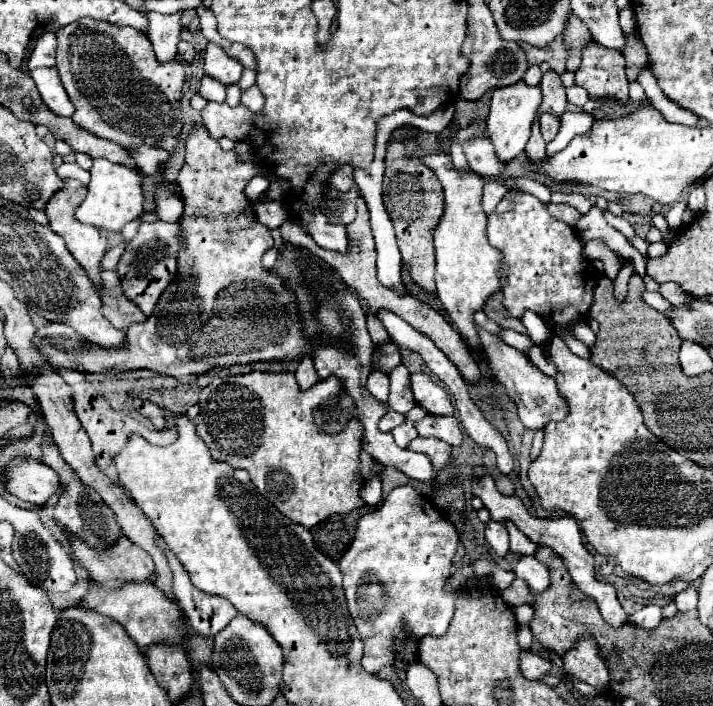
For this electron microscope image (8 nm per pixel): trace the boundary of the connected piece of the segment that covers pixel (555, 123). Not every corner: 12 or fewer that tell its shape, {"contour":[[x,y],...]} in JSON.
{"contour":[[541,115],[541,133],[547,143],[555,139],[561,119]]}

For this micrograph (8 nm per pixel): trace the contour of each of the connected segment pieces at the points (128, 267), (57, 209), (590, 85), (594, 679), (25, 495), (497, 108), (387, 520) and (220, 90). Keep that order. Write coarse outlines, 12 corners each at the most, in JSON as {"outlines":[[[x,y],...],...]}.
{"outlines":[[[141,223],[117,275],[151,315],[177,271],[179,223]],[[65,179],[45,213],[51,231],[101,287],[107,249],[97,227],[75,219],[87,187]],[[583,47],[575,85],[589,99],[629,103],[625,57]],[[591,637],[563,657],[565,673],[593,687],[609,671]],[[17,459],[7,491],[35,507],[59,491],[51,467]],[[541,89],[493,91],[487,135],[509,163],[531,135]],[[411,485],[359,519],[337,565],[365,645],[447,631],[459,535]],[[203,77],[201,97],[223,103],[225,87],[211,77]]]}

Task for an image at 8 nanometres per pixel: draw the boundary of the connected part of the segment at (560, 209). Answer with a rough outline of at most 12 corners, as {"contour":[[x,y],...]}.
{"contour":[[549,203],[555,219],[575,227],[581,215],[569,205]]}

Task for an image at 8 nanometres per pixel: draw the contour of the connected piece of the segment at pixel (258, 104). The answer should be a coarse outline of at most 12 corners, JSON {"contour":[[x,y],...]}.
{"contour":[[257,85],[243,91],[241,103],[253,113],[265,105]]}

